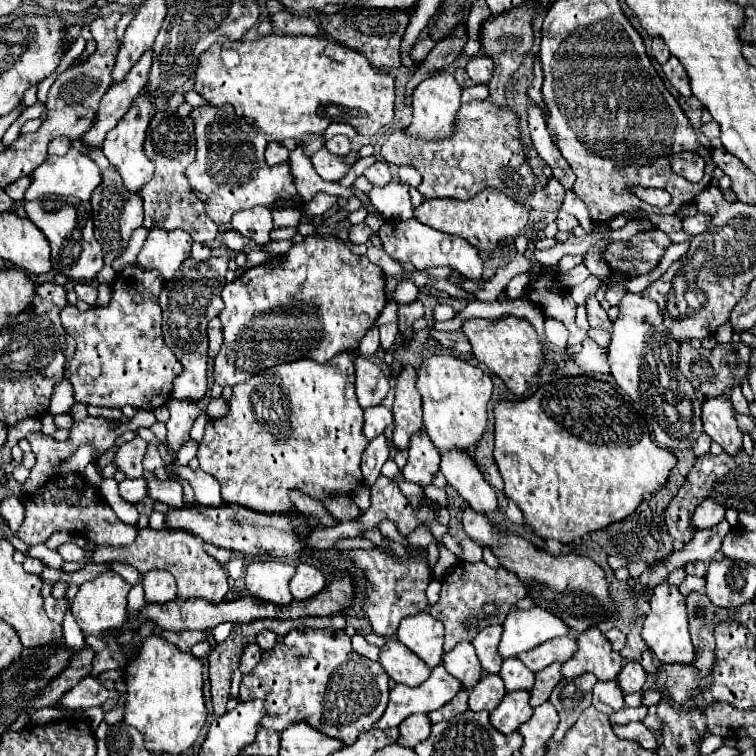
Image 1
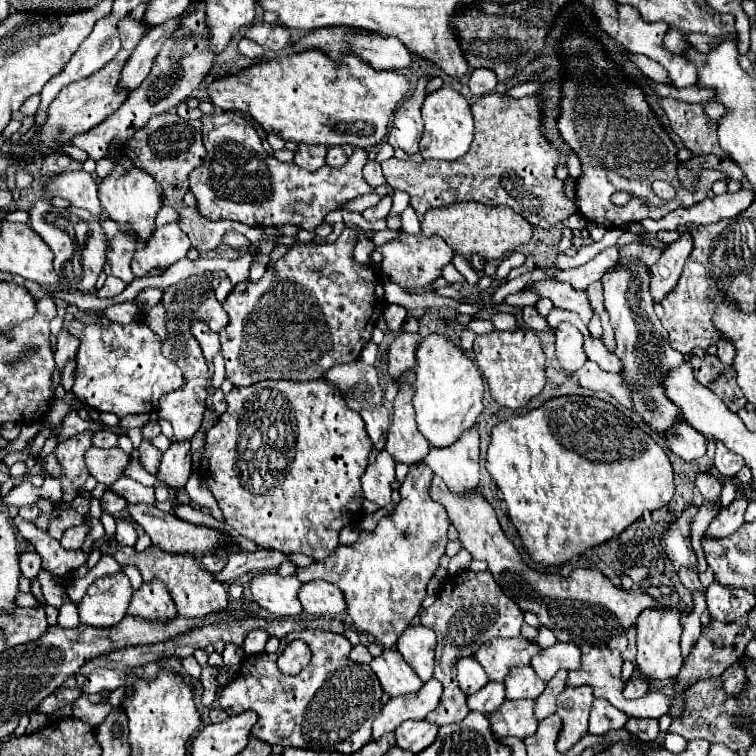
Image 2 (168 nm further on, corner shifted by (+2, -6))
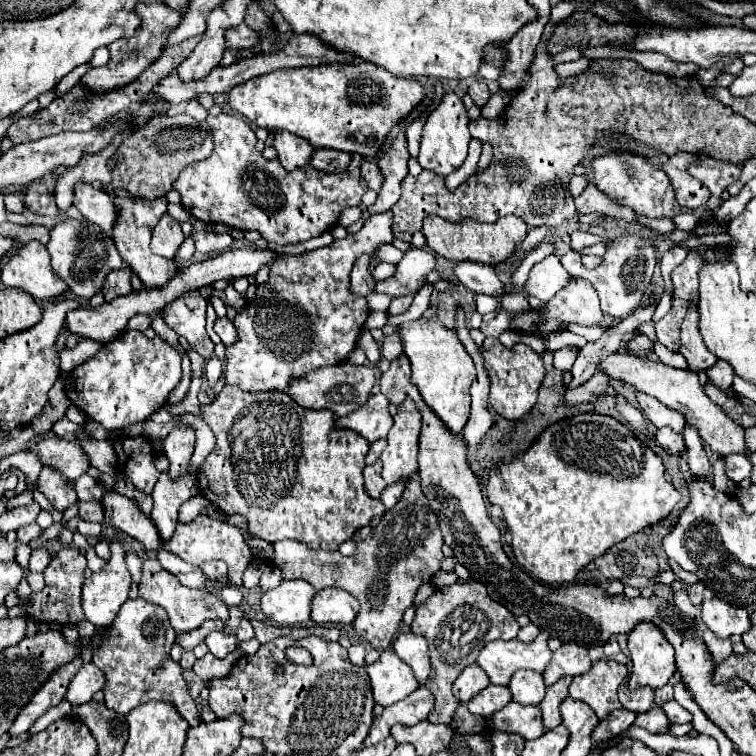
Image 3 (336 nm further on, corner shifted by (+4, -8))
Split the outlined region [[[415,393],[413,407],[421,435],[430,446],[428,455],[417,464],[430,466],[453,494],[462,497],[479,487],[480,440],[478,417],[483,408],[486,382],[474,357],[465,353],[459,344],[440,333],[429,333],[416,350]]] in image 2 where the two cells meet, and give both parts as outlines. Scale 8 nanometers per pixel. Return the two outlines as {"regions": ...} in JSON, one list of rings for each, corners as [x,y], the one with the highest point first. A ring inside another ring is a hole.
{"regions":[[[[429,333],[421,339],[416,350],[414,388],[413,407],[418,430],[429,446],[448,447],[464,431],[477,424],[483,408],[486,382],[474,357],[465,353],[450,338],[440,333]]],[[[475,424],[448,447],[430,446],[428,455],[417,464],[430,466],[453,494],[464,497],[479,487],[479,445],[479,428]]]]}

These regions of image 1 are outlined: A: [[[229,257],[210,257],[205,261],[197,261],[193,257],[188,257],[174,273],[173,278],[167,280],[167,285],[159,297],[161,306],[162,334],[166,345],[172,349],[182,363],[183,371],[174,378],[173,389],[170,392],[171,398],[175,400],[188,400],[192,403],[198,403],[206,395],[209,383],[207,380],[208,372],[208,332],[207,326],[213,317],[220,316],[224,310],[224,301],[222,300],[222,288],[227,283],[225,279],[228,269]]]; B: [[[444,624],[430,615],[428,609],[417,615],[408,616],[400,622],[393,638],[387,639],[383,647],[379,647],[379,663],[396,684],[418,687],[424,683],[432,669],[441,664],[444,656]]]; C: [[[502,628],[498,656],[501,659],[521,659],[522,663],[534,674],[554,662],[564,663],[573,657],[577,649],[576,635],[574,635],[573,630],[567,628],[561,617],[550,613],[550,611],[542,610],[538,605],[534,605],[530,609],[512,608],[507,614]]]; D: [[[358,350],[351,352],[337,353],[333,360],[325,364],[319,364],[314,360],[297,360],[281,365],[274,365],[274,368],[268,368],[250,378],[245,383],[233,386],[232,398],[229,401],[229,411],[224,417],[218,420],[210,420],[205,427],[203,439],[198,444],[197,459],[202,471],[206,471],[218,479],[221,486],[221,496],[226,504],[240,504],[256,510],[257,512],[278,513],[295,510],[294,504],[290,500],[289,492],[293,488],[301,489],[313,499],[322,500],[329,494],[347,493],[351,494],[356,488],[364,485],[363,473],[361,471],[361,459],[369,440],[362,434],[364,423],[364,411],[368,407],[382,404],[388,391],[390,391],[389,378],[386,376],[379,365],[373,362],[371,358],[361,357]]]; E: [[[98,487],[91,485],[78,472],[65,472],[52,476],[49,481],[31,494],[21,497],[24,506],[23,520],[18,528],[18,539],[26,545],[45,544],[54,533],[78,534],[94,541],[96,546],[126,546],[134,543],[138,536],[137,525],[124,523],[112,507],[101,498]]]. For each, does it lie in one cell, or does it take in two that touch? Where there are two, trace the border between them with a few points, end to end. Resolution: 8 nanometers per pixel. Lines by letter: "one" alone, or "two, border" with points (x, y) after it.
A: one
B: two, border (394, 637), (413, 652), (431, 669)
C: two, border (573, 635), (561, 635), (551, 638), (522, 652), (518, 657)
D: two, border (359, 356), (353, 361), (354, 392), (362, 410)
E: one

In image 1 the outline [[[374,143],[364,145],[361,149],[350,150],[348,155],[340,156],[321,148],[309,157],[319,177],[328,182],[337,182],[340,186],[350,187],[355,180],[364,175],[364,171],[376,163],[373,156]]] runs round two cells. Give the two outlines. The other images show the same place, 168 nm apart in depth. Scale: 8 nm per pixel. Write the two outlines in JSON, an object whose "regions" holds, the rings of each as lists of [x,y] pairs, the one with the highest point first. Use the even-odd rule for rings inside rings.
{"regions":[[[[374,143],[364,145],[361,149],[350,150],[348,155],[340,156],[330,153],[326,148],[321,148],[309,157],[314,164],[319,177],[328,182],[337,182],[346,177],[348,171],[359,159],[370,157],[374,153]]],[[[372,155],[370,157],[365,157],[364,159],[359,159],[356,161],[357,163],[352,166],[352,169],[348,171],[346,177],[344,179],[341,179],[340,181],[337,181],[337,183],[340,186],[343,187],[350,187],[354,185],[355,180],[364,175],[364,171],[370,167],[370,165],[373,165],[373,163],[376,163],[376,158]]]]}

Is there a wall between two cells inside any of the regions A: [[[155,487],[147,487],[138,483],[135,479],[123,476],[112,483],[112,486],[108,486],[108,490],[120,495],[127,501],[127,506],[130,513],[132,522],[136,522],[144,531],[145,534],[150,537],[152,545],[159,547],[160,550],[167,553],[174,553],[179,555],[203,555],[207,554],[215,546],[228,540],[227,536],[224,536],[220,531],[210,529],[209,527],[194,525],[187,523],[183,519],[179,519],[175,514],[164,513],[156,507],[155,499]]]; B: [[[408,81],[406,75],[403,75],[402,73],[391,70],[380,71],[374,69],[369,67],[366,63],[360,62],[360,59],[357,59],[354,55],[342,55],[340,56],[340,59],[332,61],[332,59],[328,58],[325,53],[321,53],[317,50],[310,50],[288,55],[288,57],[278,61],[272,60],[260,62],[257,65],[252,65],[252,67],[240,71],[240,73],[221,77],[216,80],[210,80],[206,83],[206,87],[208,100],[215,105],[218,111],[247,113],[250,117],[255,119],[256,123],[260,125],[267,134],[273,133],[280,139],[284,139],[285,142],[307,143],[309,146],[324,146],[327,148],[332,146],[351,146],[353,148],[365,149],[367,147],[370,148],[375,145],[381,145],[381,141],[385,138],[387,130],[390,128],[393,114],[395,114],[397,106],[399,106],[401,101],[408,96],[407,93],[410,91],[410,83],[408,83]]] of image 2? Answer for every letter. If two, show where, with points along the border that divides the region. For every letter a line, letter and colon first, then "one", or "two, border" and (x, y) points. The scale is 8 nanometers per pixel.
A: two, border (127, 504), (135, 502), (155, 504)
B: one

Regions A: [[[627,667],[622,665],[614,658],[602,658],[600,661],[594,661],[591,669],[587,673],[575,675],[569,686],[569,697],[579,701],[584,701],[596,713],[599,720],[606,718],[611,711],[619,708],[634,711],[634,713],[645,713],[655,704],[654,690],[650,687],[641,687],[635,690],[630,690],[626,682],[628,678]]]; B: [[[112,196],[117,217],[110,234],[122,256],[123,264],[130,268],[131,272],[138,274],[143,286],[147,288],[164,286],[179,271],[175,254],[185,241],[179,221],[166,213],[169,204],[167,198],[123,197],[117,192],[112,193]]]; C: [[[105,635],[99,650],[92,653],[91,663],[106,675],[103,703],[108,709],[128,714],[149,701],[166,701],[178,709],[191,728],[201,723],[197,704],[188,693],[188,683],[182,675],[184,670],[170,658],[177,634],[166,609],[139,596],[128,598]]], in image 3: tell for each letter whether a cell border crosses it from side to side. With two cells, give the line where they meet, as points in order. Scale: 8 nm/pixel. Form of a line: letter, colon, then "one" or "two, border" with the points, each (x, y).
A: two, border (625, 681), (617, 688), (616, 692), (621, 707)
B: two, border (166, 213), (153, 226), (150, 249), (155, 254), (174, 260)
C: one

